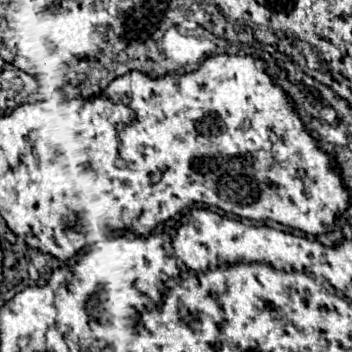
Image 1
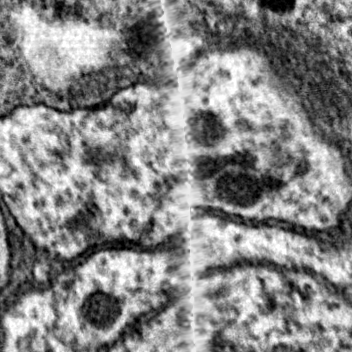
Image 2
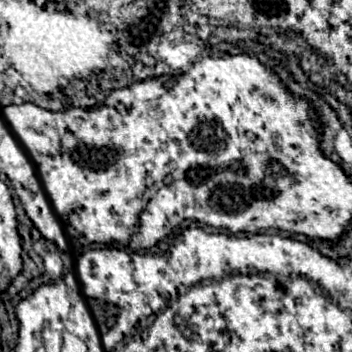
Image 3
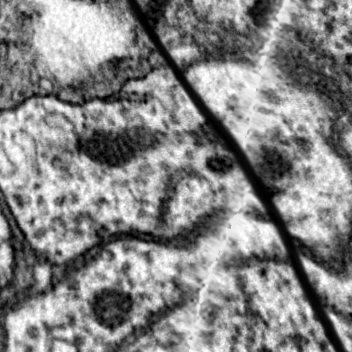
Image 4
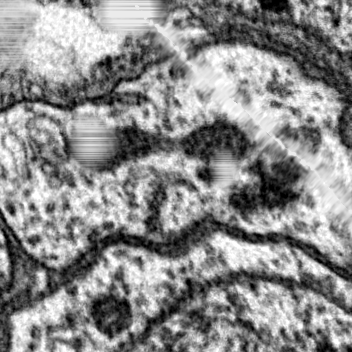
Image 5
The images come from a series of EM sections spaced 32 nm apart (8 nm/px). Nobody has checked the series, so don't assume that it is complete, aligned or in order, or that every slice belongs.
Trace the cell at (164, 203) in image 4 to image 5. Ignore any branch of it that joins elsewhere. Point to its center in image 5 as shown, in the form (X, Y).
(249, 138)

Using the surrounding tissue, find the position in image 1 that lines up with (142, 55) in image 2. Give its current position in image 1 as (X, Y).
(139, 39)

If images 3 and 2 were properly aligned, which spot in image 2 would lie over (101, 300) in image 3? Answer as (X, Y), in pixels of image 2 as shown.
(107, 296)

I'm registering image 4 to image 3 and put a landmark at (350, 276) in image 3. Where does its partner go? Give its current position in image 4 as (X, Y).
(346, 279)

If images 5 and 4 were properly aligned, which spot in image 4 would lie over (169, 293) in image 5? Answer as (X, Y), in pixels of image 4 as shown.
(175, 289)

